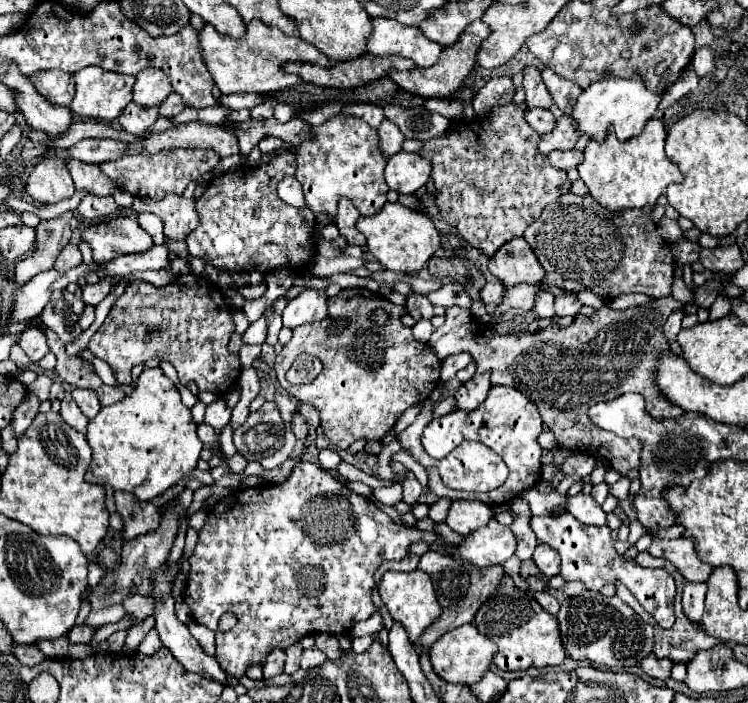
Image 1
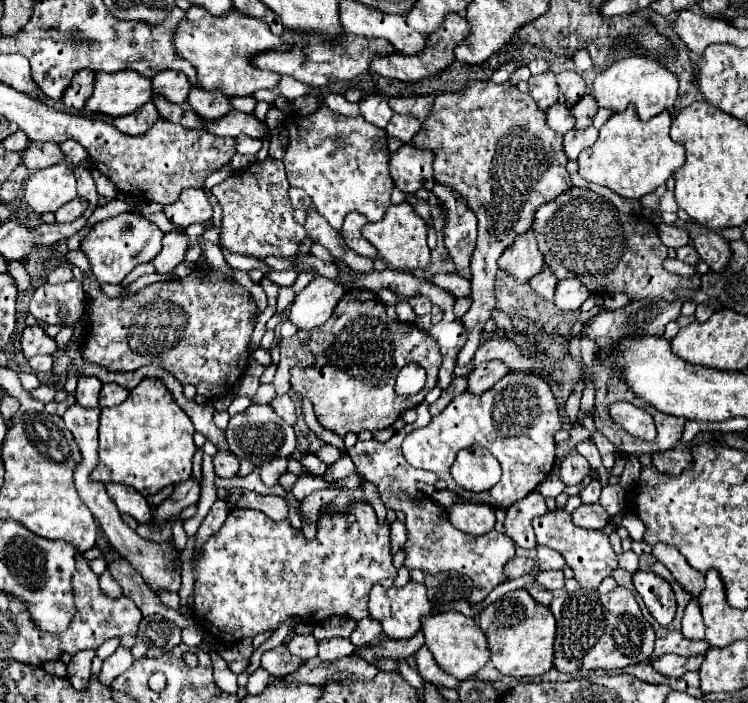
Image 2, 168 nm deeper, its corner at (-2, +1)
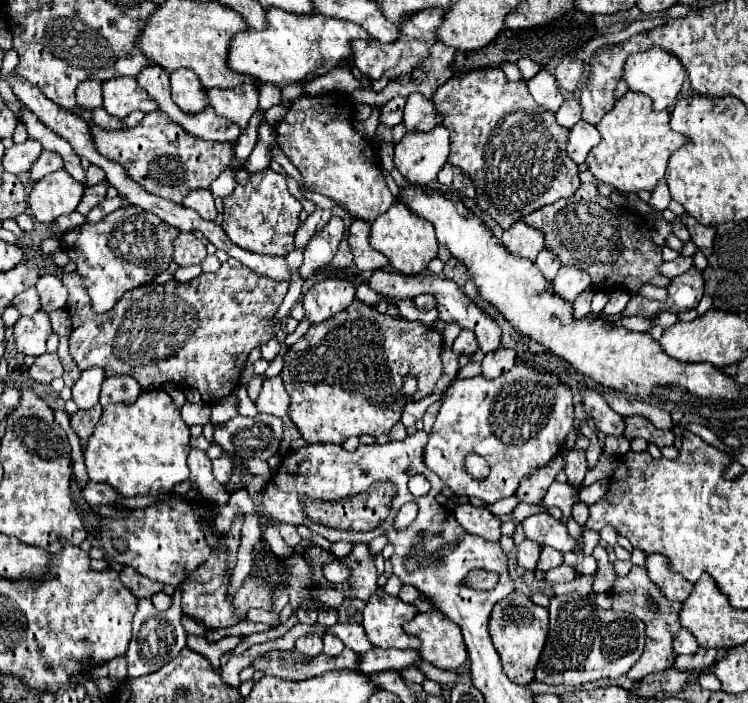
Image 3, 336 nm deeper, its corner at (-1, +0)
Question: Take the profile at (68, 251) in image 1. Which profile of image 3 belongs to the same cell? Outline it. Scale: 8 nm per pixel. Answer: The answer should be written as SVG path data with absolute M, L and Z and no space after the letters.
M45 274L45 276L39 278L35 288L41 296L45 312L53 312L53 310L63 308L67 304L67 294L69 292L67 292L67 286L61 282L61 278L57 278L53 274Z

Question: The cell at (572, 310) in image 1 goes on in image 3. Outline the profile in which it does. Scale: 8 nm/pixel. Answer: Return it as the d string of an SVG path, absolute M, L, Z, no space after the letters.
M563 266L551 284L557 296L561 296L565 302L575 302L577 296L591 286L591 280L587 274L583 274L583 270Z

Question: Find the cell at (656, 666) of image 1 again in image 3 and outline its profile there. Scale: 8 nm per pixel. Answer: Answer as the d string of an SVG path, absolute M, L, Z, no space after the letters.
M699 646L699 650L695 654L687 654L687 656L677 656L673 668L675 670L681 670L681 672L693 672L693 670L709 670L713 664L715 664L715 658L717 658L717 650L711 650L711 648L703 648Z

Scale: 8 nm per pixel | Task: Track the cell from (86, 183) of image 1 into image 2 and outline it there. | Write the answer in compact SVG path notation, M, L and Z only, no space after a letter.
M30 141L20 159L20 165L24 165L30 171L38 171L38 169L44 169L44 167L50 167L56 163L64 163L60 145L56 145L56 143Z

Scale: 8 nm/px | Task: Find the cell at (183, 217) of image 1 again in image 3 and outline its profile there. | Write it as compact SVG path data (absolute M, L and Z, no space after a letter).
M193 190L191 194L187 194L181 202L185 208L193 208L199 212L201 218L205 220L215 220L217 216L217 208L213 202L213 194L211 190Z

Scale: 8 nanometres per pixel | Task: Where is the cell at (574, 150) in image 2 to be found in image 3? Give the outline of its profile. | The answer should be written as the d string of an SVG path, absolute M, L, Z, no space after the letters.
M581 120L569 130L567 154L573 162L581 164L581 162L585 162L589 150L599 142L601 142L601 134L597 132L597 128L593 124L587 124L587 122Z

